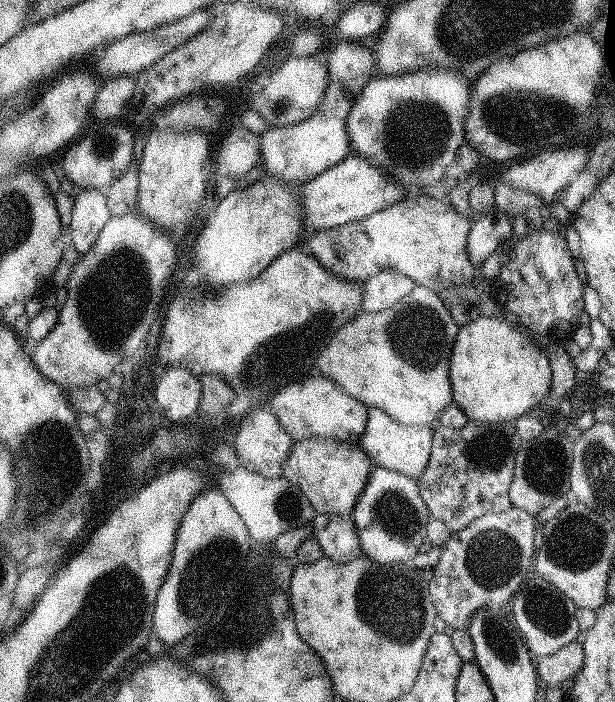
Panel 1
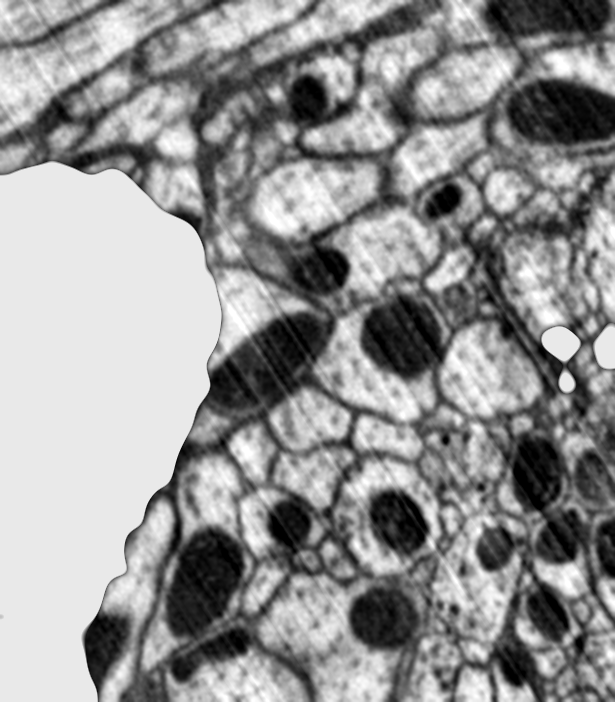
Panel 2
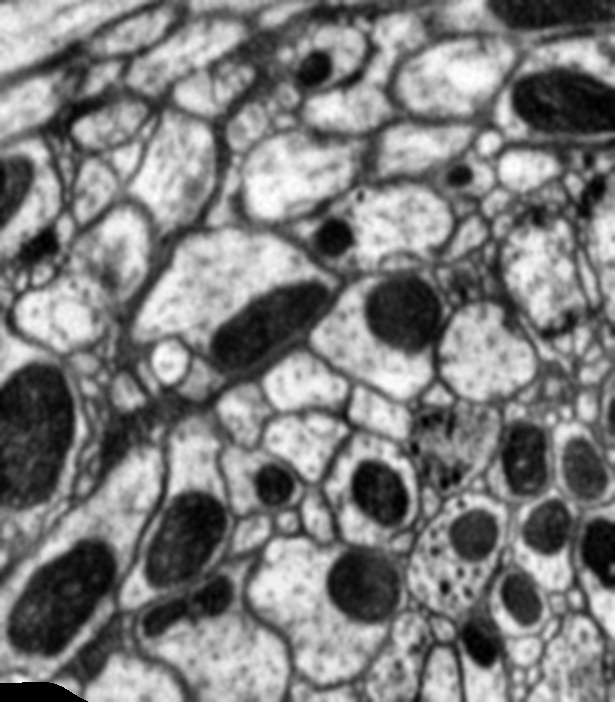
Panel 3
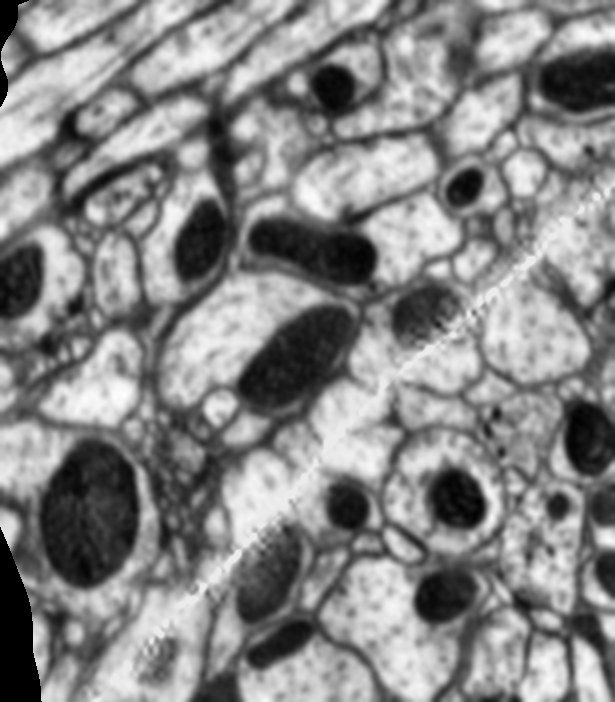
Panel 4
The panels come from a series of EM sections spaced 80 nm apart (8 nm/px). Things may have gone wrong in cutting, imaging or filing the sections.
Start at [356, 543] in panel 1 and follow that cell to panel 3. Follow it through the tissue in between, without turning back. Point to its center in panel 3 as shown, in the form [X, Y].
[319, 523]

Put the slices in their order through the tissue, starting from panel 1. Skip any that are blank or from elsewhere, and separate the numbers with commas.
1, 3, 2, 4

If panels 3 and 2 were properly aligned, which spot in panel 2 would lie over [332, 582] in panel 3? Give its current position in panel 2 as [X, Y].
[356, 611]

